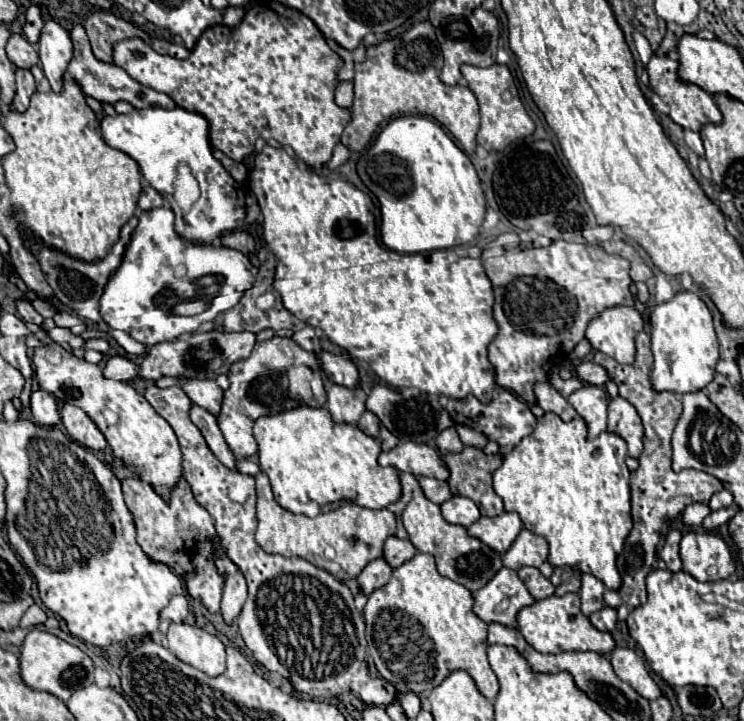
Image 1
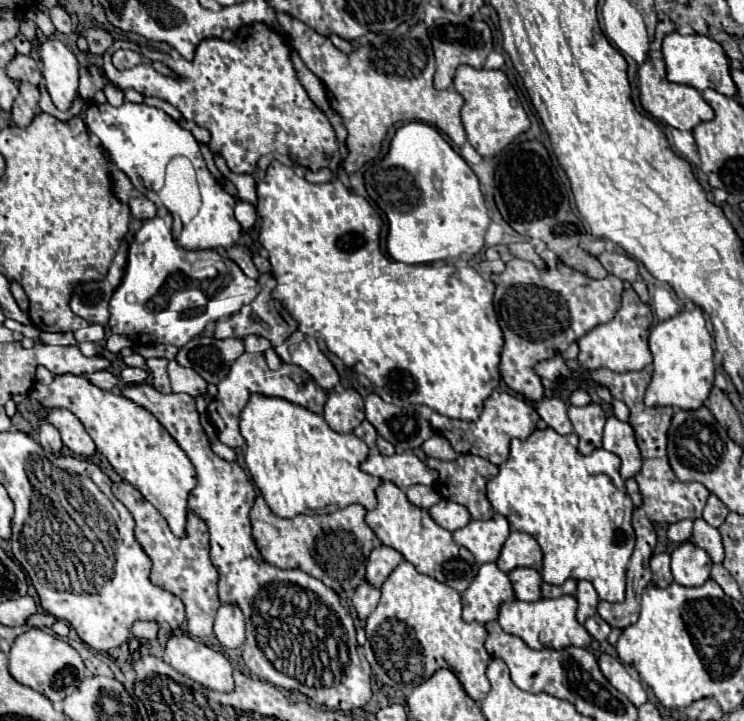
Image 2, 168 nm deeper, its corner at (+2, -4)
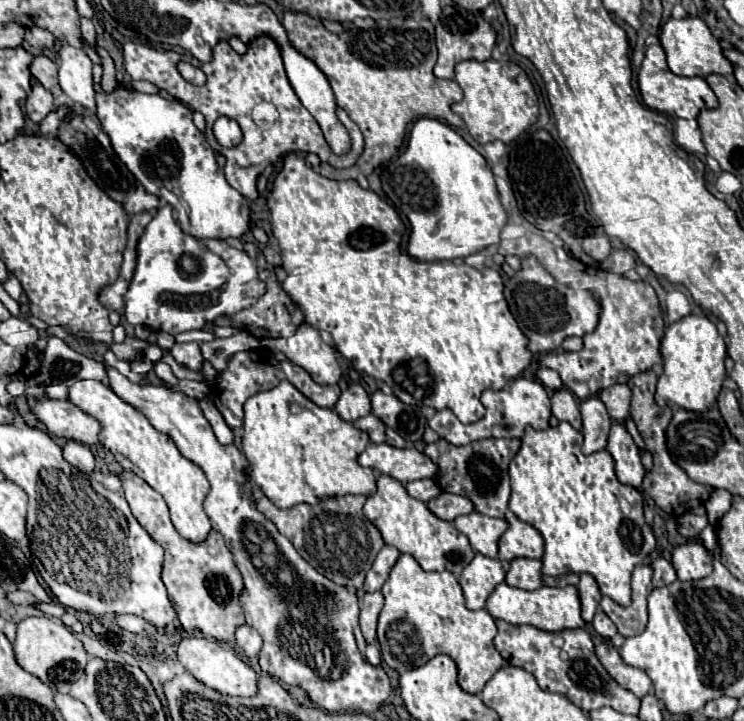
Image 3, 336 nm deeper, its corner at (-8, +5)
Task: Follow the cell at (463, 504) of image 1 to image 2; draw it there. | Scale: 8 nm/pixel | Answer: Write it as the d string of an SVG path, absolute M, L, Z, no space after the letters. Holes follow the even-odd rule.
M438 501L434 507L428 509L430 517L444 529L448 529L450 533L468 525L470 521L470 513L468 509L464 509L464 505L458 505L454 501Z

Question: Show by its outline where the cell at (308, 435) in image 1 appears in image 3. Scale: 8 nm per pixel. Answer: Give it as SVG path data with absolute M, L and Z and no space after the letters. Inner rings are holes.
M288 380L254 394L244 404L242 452L250 460L250 478L278 508L344 494L370 496L376 476L372 468L358 464L358 456L368 444L366 432L342 420L334 410L316 406Z

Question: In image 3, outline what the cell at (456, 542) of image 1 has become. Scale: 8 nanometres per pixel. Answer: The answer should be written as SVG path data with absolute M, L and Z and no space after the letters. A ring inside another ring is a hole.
M378 474L376 484L376 494L368 496L364 504L364 516L380 530L384 542L398 548L400 552L412 554L424 570L448 570L460 576L462 568L466 568L466 564L470 564L470 560L476 556L466 536L462 536L462 532L458 532L452 522L434 516L426 502L412 498L406 492L404 484L394 480L392 476Z

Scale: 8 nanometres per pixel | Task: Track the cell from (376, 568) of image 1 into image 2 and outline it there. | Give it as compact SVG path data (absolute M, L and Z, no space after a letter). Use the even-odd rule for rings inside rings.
M362 583L360 587L356 587L356 593L352 597L352 605L360 617L360 621L366 621L368 615L376 609L380 599L380 591L368 583Z

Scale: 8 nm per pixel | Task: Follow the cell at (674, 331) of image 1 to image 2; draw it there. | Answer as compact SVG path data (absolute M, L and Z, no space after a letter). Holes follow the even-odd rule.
M680 311L678 315L660 321L650 331L650 353L654 357L652 381L646 389L644 403L648 407L678 407L692 411L704 405L714 383L714 351L712 335L706 329L702 311Z

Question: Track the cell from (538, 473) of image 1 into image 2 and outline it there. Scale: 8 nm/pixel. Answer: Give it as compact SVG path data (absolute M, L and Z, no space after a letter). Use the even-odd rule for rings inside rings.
M548 427L544 431L536 429L526 441L512 439L508 461L500 465L500 473L488 483L488 501L492 503L496 513L508 519L510 529L530 533L538 541L544 553L542 579L546 583L562 585L568 577L586 579L594 585L602 601L624 601L624 575L636 545L636 535L630 525L634 507L618 469L620 459L602 447L592 455L578 453L578 437L574 433L558 435Z

